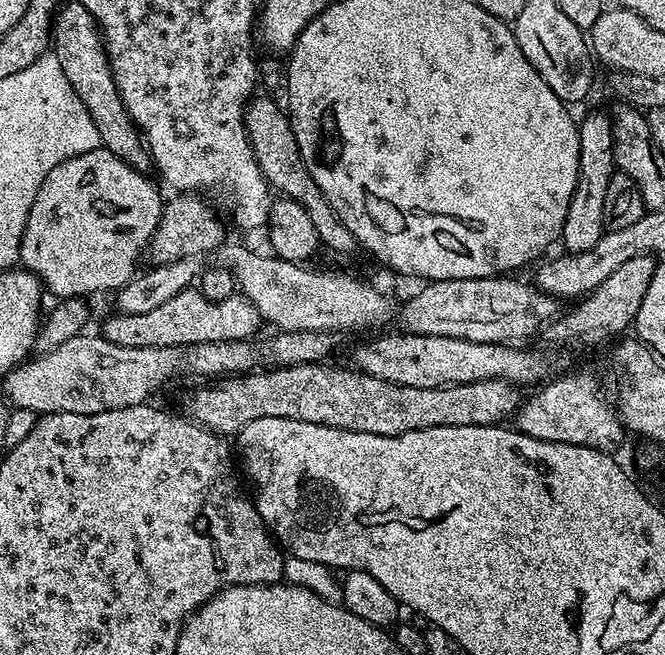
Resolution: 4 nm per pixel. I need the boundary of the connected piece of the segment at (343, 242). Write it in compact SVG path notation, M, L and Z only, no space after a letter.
M255 97L245 108L244 124L247 126L248 137L255 152L255 160L269 187L287 199L298 201L307 210L311 222L314 223L316 236L326 250L328 248L336 254L350 254L354 250L357 251L356 239L333 213L329 200L322 194L314 178L311 178L310 172L306 170L301 151L298 150L297 136L293 132L291 119L283 107L281 105L279 107L270 98Z

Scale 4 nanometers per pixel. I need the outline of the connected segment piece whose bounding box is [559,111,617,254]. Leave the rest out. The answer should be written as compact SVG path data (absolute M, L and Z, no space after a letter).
M606 111L592 112L578 124L580 141L578 142L578 182L570 198L570 210L566 210L566 222L560 231L559 243L564 244L563 251L571 254L585 252L598 243L605 234L602 210L606 207L606 189L610 187L610 178L617 171L612 141L612 117Z

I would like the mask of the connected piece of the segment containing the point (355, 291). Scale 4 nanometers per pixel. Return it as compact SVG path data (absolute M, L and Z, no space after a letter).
M225 242L218 249L219 263L227 268L233 276L239 291L258 310L261 321L273 324L273 329L282 332L335 332L343 334L351 328L376 328L388 319L393 319L392 304L372 284L359 280L356 276L343 276L340 272L315 272L303 263L292 264L281 260L275 254L263 256L260 252L251 252L244 244Z

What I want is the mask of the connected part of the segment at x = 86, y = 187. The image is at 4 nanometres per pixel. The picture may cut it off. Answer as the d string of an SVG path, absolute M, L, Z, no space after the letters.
M103 146L54 166L54 170L46 174L46 182L42 182L34 206L30 206L28 225L20 243L20 264L27 271L35 272L41 285L47 291L49 288L56 298L88 298L91 292L111 293L121 288L137 275L136 263L143 252L145 255L149 251L152 236L164 212L165 201L160 200L157 181L148 178Z

